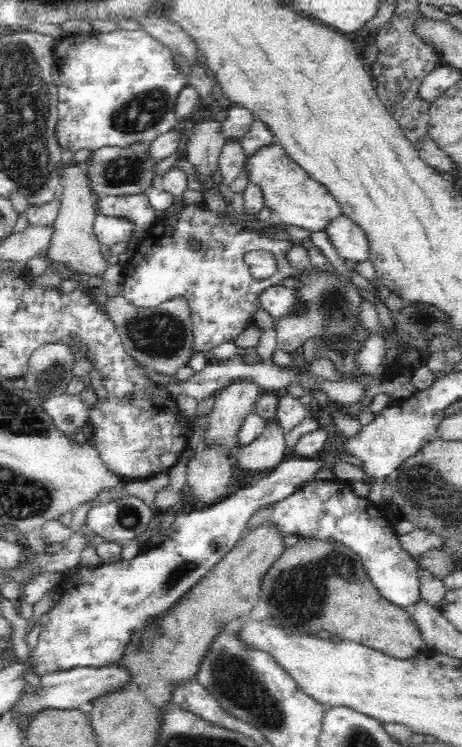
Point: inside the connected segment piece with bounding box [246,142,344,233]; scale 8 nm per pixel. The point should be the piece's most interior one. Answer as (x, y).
(294, 197)

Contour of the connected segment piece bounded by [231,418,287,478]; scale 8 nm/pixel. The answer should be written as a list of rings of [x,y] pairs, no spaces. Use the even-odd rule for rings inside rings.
[[[266,419],[268,428],[248,446],[240,447],[232,454],[232,463],[239,478],[250,472],[262,472],[278,466],[286,456],[286,441],[277,419]]]

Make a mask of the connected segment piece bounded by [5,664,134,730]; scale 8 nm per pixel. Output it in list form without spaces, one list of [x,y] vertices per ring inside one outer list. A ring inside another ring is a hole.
[[[108,665],[104,667],[72,667],[66,670],[44,672],[39,676],[40,684],[38,688],[24,689],[18,702],[12,706],[11,710],[5,712],[6,716],[17,725],[18,730],[26,730],[30,720],[43,711],[70,711],[79,709],[85,702],[94,702],[98,698],[112,693],[123,692],[133,684],[133,674],[130,667],[124,665]]]

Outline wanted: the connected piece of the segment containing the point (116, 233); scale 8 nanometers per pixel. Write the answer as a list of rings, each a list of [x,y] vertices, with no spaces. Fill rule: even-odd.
[[[99,213],[96,216],[93,228],[95,236],[105,249],[119,242],[128,242],[134,236],[134,232],[138,231],[138,226],[130,220]]]

